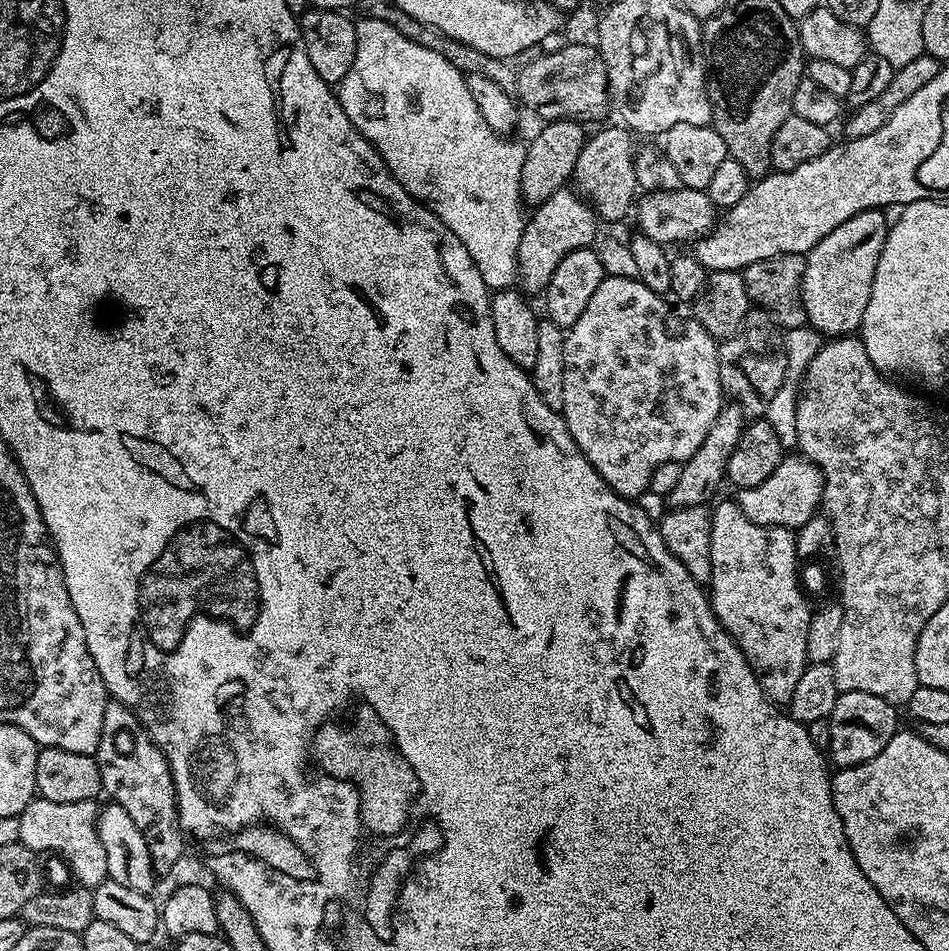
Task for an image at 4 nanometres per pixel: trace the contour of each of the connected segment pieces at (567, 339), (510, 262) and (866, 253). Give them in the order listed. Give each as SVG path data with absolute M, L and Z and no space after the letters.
M605 275L603 282L598 286L598 290L594 290L594 298L590 298L590 302L586 306L586 310L582 310L582 318L578 318L578 322L574 322L574 326L567 329L564 337L564 373L562 374L562 402L560 408L566 426L570 430L570 434L574 438L574 442L578 446L578 450L582 450L582 454L590 462L590 466L594 466L594 470L598 470L598 474L603 478L604 483L610 485L619 496L629 498L637 498L636 496L645 495L648 492L648 483L654 474L654 470L658 470L658 466L662 466L662 462L678 462L683 464L684 461L690 459L696 453L698 446L702 446L702 442L706 439L706 434L710 430L710 426L714 426L714 418L718 418L722 407L722 389L720 386L720 349L718 342L704 329L702 325L694 318L683 320L678 313L672 312L672 308L668 305L669 301L657 294L654 290L650 290L650 286L646 286L638 278L622 278L621 276Z
M361 19L356 24L356 57L354 66L338 85L338 95L346 118L378 150L390 174L406 191L425 204L470 250L478 274L490 290L508 290L517 279L518 242L524 233L526 212L520 209L520 179L525 145L515 144L507 135L492 132L474 103L465 73L459 72L442 54L410 42L398 34L390 22Z
M871 208L865 212L854 214L842 226L830 230L818 246L806 253L804 280L800 283L800 300L808 315L808 324L817 332L828 338L839 338L855 333L862 322L862 314L866 314L866 302L870 302L870 286L874 286L874 270L878 270L878 258L882 254L882 246L888 237L890 220L881 209Z

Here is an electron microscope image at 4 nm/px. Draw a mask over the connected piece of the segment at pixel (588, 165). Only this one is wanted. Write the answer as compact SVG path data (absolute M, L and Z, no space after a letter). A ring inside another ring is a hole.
M623 126L604 128L585 139L582 154L578 154L576 169L572 171L574 188L592 205L597 217L604 220L620 220L633 211L638 199L638 185L634 174L633 133Z

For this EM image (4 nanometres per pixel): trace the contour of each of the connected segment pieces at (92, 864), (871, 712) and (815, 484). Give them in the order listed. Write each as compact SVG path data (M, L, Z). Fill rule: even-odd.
M34 798L18 817L20 821L19 843L37 854L61 856L70 866L75 883L79 887L97 888L103 880L108 879L106 849L102 846L102 838L98 838L97 815L96 800L59 804L43 798Z
M841 692L837 695L836 705L827 718L830 726L830 746L826 756L837 769L858 766L862 762L870 762L882 750L886 750L886 742L894 738L898 730L896 724L897 705L886 702L878 694L865 692Z
M788 454L781 460L774 474L766 478L766 482L758 482L758 486L753 488L739 489L734 499L742 514L750 518L750 522L758 522L758 526L795 530L817 515L824 499L824 479L817 464L810 463L799 454Z

